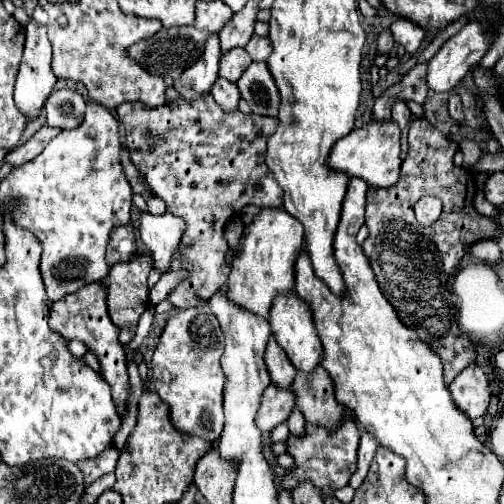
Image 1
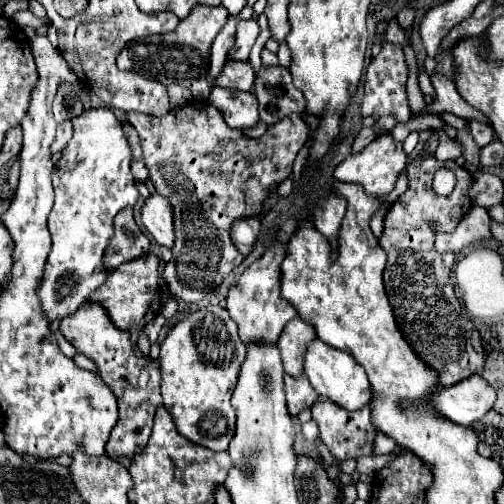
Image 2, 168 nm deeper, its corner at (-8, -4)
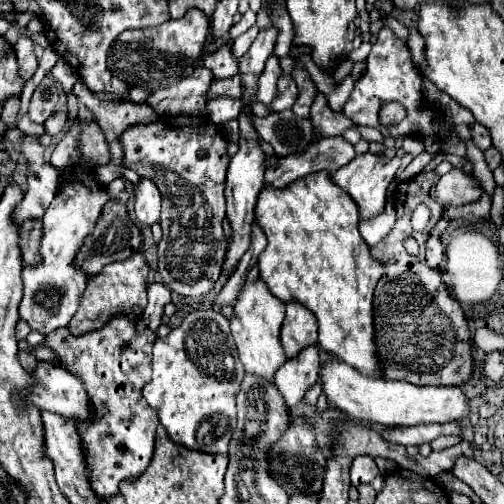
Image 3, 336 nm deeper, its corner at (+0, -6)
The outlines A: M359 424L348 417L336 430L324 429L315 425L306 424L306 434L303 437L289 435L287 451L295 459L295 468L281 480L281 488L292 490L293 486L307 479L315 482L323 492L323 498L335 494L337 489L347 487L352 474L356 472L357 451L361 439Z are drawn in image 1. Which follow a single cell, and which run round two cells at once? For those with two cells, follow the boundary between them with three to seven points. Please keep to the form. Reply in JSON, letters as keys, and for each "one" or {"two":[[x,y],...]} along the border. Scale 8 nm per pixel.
{"A":"one"}

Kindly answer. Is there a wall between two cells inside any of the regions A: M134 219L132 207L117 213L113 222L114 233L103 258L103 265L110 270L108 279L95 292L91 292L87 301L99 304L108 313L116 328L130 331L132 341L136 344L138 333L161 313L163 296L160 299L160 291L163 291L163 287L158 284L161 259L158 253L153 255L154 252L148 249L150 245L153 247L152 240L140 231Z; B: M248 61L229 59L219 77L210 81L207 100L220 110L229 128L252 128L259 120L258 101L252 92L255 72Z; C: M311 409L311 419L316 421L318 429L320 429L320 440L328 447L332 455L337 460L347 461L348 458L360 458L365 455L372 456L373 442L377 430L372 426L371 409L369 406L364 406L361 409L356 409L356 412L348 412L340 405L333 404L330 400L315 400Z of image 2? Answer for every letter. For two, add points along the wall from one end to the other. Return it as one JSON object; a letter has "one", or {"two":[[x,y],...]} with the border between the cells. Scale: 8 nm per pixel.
{"A":{"two":[[150,252],[128,260],[110,271]]},"B":{"two":[[211,86],[216,85],[236,88],[241,91],[251,91]]},"C":"one"}

